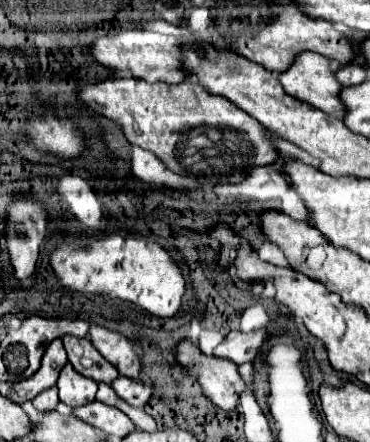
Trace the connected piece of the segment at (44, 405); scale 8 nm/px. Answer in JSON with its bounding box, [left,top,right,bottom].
[33,387,59,411]

